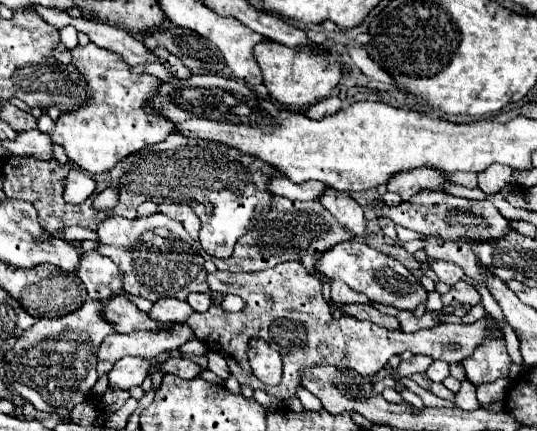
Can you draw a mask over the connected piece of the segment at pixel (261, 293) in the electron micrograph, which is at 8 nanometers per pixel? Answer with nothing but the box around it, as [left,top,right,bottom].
[186,261,504,401]

